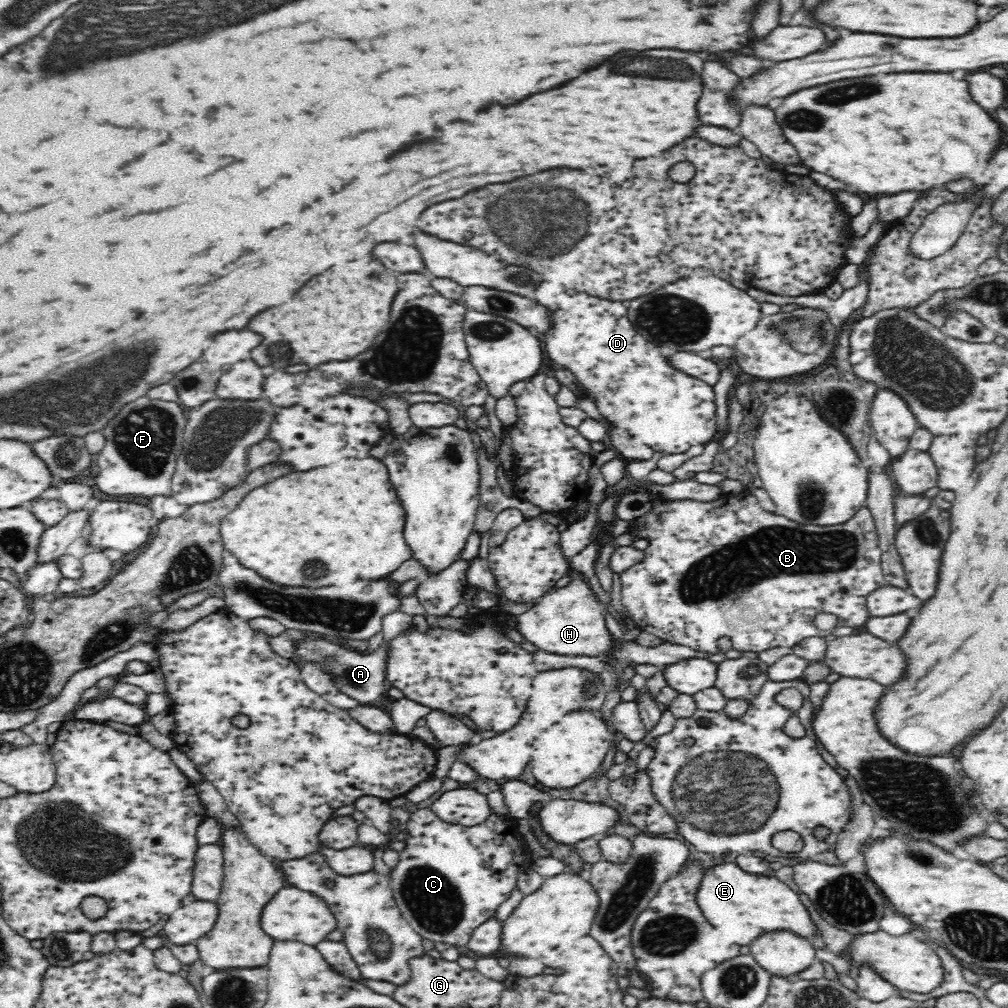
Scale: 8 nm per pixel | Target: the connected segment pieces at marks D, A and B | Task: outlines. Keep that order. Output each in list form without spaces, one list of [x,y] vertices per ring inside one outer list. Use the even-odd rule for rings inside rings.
[[[542,280],[536,286],[532,296],[540,304],[556,310],[556,314],[552,314],[556,320],[556,328],[544,334],[544,346],[548,356],[556,366],[570,370],[587,388],[585,396],[594,399],[598,411],[610,425],[625,428],[629,436],[642,439],[654,452],[665,454],[686,452],[693,446],[705,445],[719,438],[714,388],[711,384],[686,376],[678,370],[674,372],[674,368],[668,368],[668,358],[660,356],[660,347],[648,342],[636,332],[627,317],[627,308],[620,301],[602,300],[585,292],[568,289],[555,281],[546,280]]]
[[[394,612],[388,614],[379,621],[382,627],[382,635],[379,643],[375,645],[373,651],[358,653],[354,650],[344,649],[340,644],[336,644],[326,640],[325,638],[306,638],[304,642],[296,649],[296,657],[294,660],[298,663],[306,661],[320,661],[336,679],[336,685],[340,687],[340,691],[354,700],[357,700],[362,705],[374,704],[376,700],[380,700],[380,696],[384,696],[386,692],[386,662],[388,662],[388,652],[392,649],[391,643],[396,636],[400,636],[405,631],[411,629],[412,619],[405,612]]]
[[[724,493],[719,500],[708,502],[683,501],[666,502],[654,498],[653,510],[630,522],[630,528],[638,530],[638,538],[650,539],[649,546],[644,549],[644,560],[633,564],[630,568],[623,570],[619,574],[622,606],[631,614],[631,618],[636,626],[665,644],[684,646],[695,651],[705,651],[716,654],[720,652],[718,640],[722,636],[730,638],[732,649],[740,652],[764,652],[778,646],[794,647],[801,641],[811,637],[829,638],[830,633],[817,629],[813,626],[814,618],[818,614],[832,614],[838,618],[837,624],[840,626],[857,626],[863,629],[866,622],[871,618],[867,609],[867,598],[872,591],[878,590],[885,585],[885,576],[881,567],[881,550],[879,547],[879,536],[875,529],[875,522],[869,509],[864,506],[850,520],[842,524],[832,526],[818,526],[809,524],[800,524],[780,516],[775,513],[763,510],[758,500],[753,496],[739,493]]]

